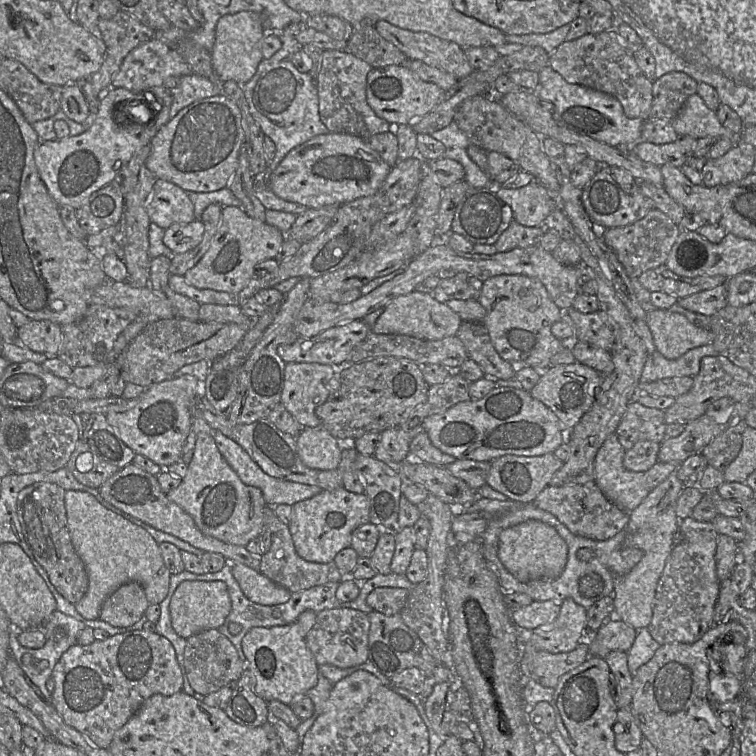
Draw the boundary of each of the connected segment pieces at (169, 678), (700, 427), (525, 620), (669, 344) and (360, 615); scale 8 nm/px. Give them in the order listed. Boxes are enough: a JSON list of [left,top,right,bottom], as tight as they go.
[[47,630,183,749],[658,415,725,465],[512,600,560,630],[645,308,713,359],[306,607,368,668]]

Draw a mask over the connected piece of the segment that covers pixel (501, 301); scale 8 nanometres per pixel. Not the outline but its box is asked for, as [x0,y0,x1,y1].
[478,274,565,371]

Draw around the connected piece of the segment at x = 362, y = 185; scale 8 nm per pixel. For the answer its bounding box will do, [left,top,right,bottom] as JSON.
[267,132,392,208]

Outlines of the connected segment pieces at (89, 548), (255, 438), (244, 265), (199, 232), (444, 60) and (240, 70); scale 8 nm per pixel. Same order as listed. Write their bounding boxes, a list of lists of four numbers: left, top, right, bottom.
[[65,491,172,620],[191,396,343,490],[184,206,286,292],[163,219,204,254],[373,20,473,79],[211,11,265,84]]

